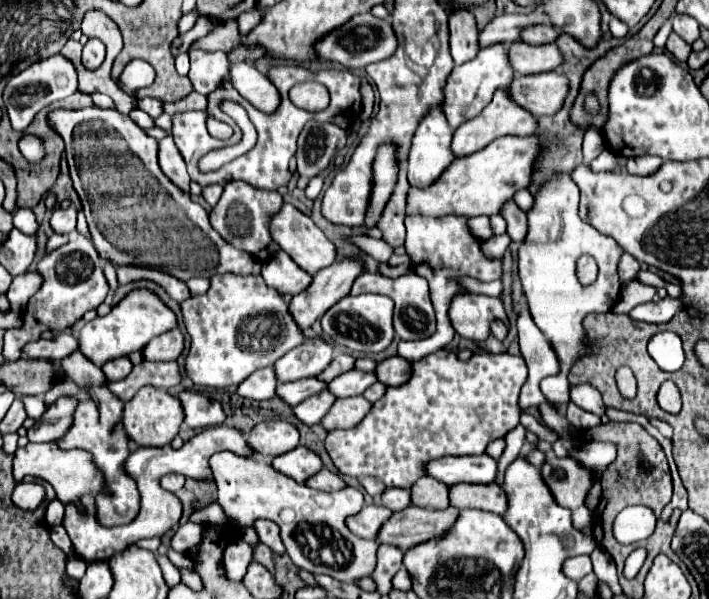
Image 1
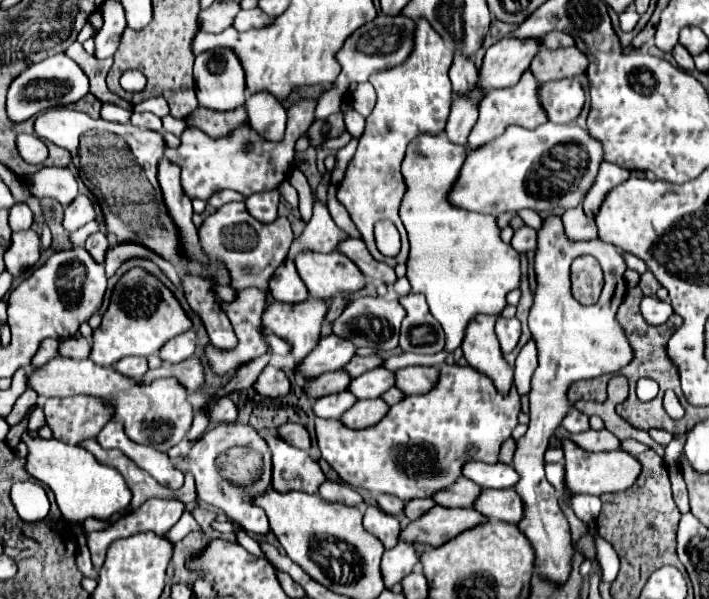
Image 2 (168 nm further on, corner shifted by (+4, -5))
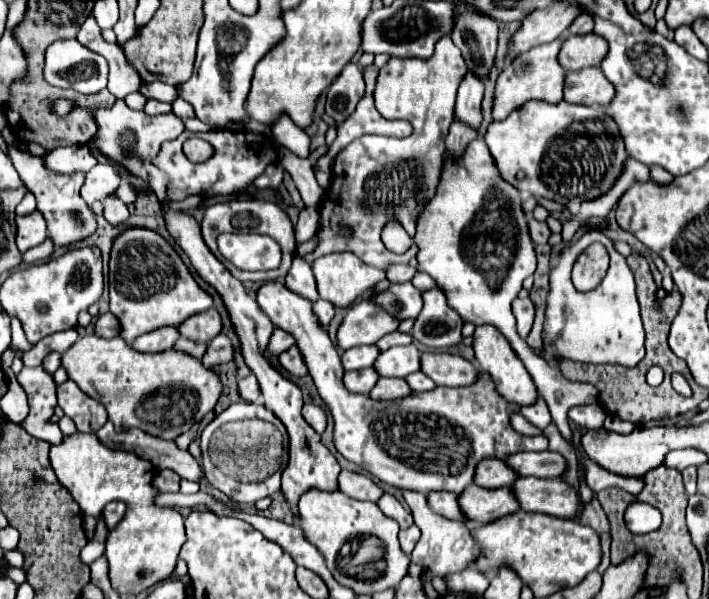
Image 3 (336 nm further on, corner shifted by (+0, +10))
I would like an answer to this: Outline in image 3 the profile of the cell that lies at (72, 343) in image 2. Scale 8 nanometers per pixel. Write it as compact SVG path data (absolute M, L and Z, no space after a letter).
M105 313L105 315L99 315L97 317L97 325L95 325L95 331L99 337L105 337L105 339L113 339L113 337L119 337L121 333L121 325L119 325L119 319L113 315L113 313Z

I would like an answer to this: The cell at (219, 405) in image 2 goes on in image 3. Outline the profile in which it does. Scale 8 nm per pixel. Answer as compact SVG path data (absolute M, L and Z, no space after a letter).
M249 375L245 379L239 379L239 395L245 401L259 401L261 391L259 391L259 383L257 383L257 377L255 375Z

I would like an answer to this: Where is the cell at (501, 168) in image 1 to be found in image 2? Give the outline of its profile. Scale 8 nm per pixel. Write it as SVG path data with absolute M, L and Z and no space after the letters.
M543 124L535 132L527 132L525 128L507 128L499 140L491 140L483 148L475 152L467 152L467 160L447 194L447 200L455 208L463 208L479 214L501 214L501 212L517 212L523 208L531 208L535 212L557 212L569 210L581 204L589 186L597 176L597 168L603 160L603 150L599 142L589 136L589 132L579 126L561 126L561 124Z

